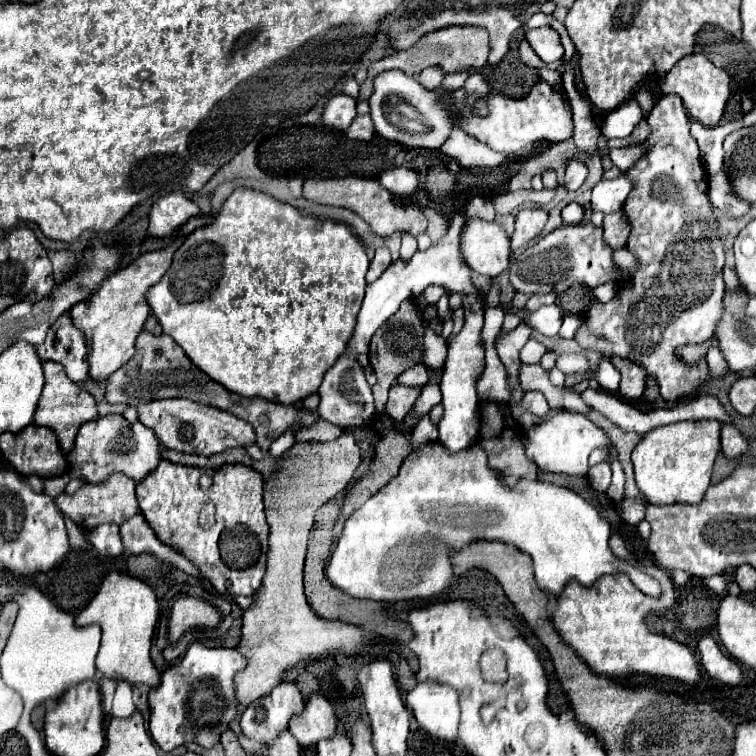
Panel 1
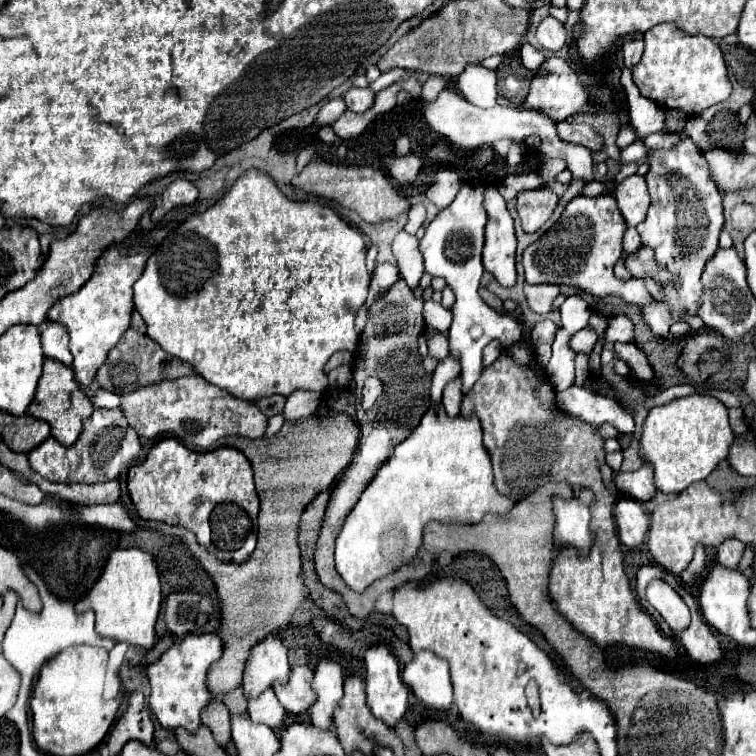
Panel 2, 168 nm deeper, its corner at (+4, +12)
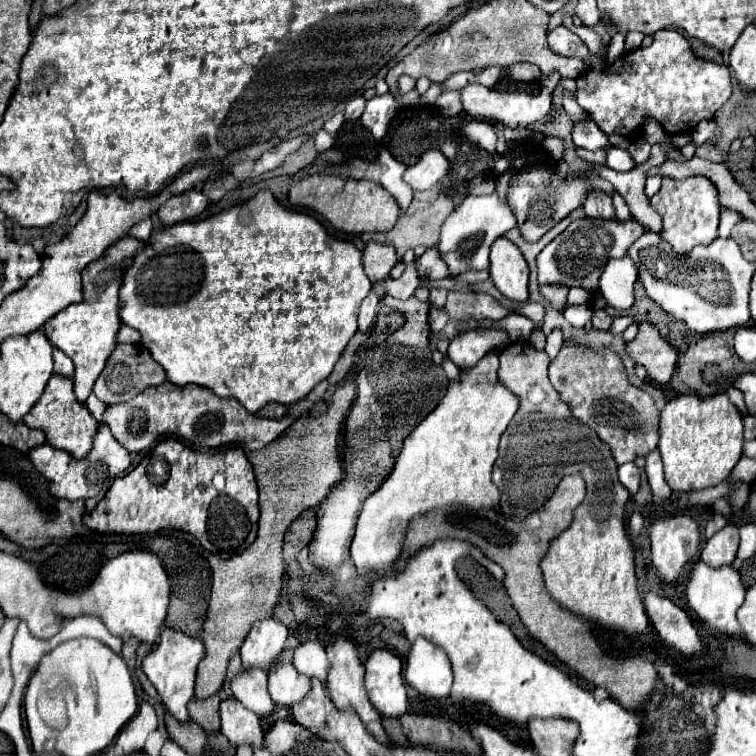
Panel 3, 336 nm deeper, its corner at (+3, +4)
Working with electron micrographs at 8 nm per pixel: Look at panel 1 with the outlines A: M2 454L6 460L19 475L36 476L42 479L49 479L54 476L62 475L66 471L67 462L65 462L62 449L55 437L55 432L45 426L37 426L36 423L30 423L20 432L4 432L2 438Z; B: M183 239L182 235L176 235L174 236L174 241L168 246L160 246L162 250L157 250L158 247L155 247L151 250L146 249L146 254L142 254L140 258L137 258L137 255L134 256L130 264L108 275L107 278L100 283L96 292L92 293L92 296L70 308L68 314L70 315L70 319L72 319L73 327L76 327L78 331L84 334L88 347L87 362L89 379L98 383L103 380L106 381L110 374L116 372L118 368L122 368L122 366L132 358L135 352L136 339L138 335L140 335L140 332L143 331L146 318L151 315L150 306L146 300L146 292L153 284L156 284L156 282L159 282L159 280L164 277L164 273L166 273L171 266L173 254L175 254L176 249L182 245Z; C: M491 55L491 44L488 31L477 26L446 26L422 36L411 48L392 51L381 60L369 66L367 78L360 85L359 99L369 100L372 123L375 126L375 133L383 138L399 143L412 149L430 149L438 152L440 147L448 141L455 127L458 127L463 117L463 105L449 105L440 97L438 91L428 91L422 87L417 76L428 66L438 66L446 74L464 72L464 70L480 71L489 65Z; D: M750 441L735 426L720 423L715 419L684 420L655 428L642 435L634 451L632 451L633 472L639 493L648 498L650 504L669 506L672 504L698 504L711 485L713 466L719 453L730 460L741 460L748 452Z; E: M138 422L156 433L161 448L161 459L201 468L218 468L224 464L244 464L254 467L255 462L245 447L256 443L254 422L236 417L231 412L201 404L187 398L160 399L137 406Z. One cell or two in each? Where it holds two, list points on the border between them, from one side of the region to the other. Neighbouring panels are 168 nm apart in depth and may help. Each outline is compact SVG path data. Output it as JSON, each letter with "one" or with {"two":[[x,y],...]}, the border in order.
{"A":"one","B":"one","C":{"two":[[416,77],[406,75],[395,68],[382,71],[372,81],[369,99]]},"D":{"two":[[723,424],[720,427],[721,452]]},"E":{"two":[[244,447],[230,447],[209,456],[167,449]]}}

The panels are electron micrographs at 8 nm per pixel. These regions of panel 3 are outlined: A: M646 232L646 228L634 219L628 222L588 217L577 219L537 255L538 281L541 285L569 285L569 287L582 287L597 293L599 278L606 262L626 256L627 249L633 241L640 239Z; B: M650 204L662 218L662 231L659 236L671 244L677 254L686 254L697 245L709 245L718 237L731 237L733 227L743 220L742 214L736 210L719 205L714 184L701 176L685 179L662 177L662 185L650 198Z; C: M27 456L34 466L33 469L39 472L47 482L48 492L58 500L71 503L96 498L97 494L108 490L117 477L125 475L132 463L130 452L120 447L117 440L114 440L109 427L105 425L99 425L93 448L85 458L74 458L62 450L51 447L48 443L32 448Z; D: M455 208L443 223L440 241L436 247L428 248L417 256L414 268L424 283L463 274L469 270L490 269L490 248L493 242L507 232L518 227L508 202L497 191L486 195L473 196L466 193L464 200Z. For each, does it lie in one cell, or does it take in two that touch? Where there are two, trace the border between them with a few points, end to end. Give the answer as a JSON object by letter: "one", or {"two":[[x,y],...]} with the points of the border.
{"A":"one","B":{"two":[[722,207],[717,227],[718,236]]},"C":"one","D":{"two":[[436,247],[444,261],[453,275]]}}

